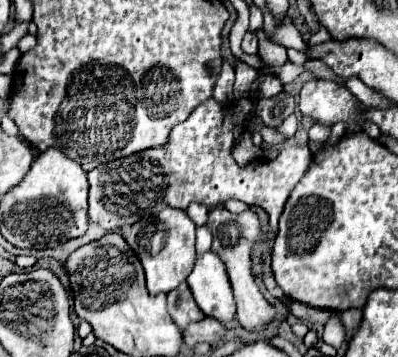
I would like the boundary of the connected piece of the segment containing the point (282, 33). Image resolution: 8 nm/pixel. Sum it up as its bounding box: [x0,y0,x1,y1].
[267,19,307,51]

